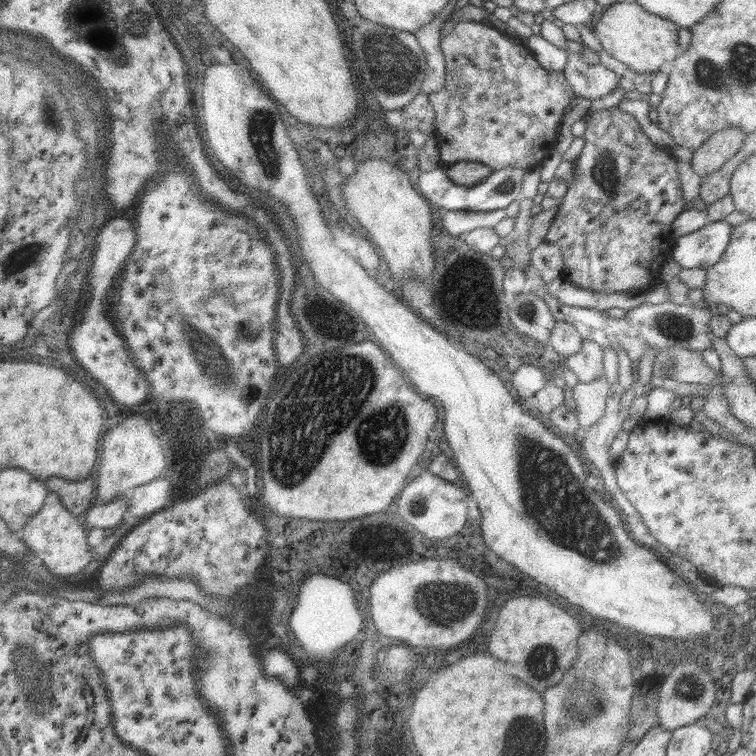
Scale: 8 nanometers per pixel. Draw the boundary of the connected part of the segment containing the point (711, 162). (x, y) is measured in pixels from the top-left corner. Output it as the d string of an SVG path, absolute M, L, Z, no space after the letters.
M740 127L716 131L693 152L691 167L695 174L704 179L718 167L722 167L730 158L736 156L742 148L744 133Z

